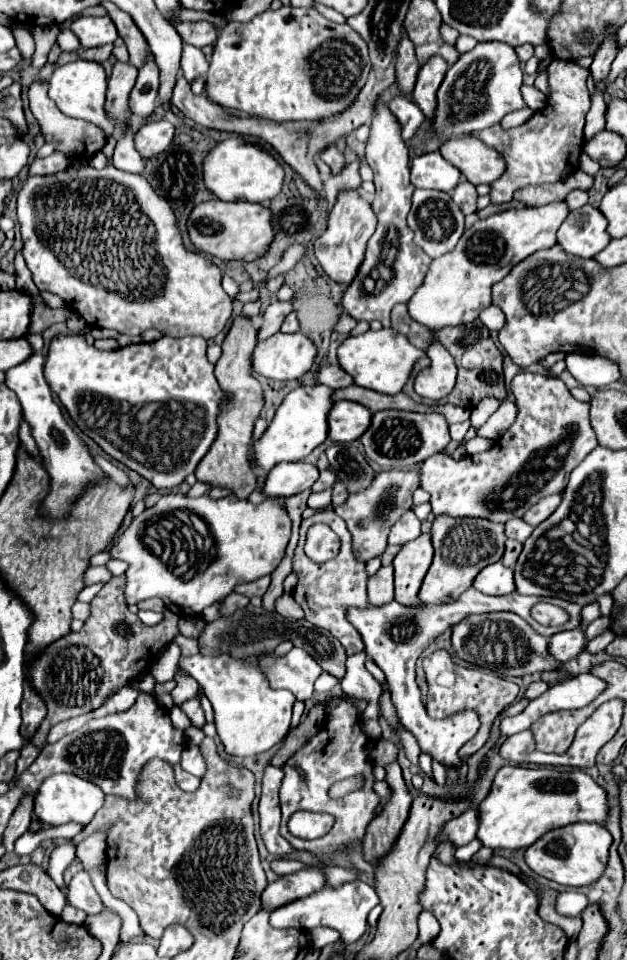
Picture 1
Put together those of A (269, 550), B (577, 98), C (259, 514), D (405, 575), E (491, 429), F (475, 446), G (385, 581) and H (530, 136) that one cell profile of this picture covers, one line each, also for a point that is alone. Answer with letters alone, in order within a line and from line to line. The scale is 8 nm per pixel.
A C
B H
D
E
F
G

